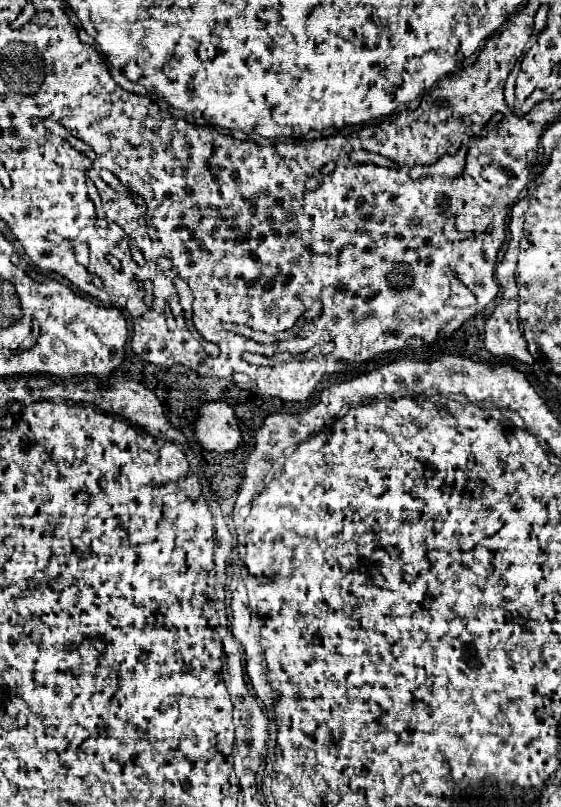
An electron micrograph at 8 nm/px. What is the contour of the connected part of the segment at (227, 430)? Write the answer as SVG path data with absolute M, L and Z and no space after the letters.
M225 400L205 402L199 408L195 436L205 450L231 452L241 446L241 430L233 406Z

